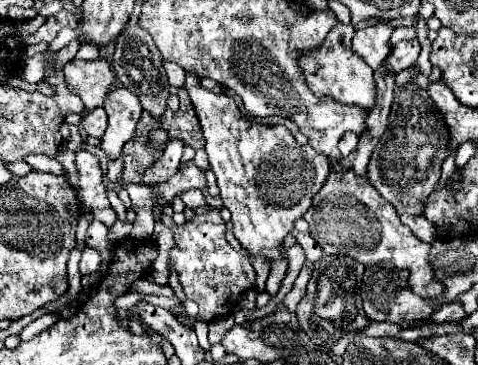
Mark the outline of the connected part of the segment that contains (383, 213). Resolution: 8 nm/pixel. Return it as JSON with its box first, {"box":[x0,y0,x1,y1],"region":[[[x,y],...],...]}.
{"box":[305,169,443,297],"region":[[[331,169],[331,175],[307,209],[305,219],[309,223],[309,235],[323,247],[325,255],[349,255],[363,265],[391,261],[395,267],[411,271],[409,283],[417,295],[437,297],[443,293],[443,285],[433,279],[427,263],[431,245],[419,241],[411,229],[399,221],[395,207],[377,193],[367,177],[357,177],[353,171],[335,173]]]}

